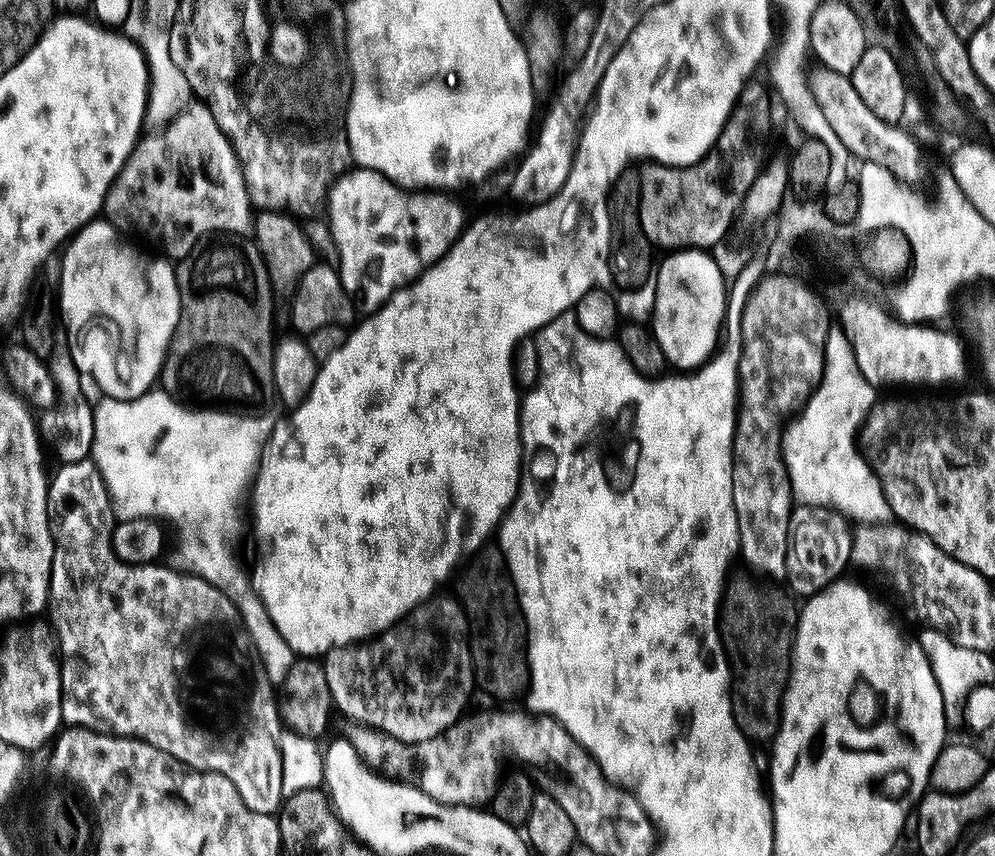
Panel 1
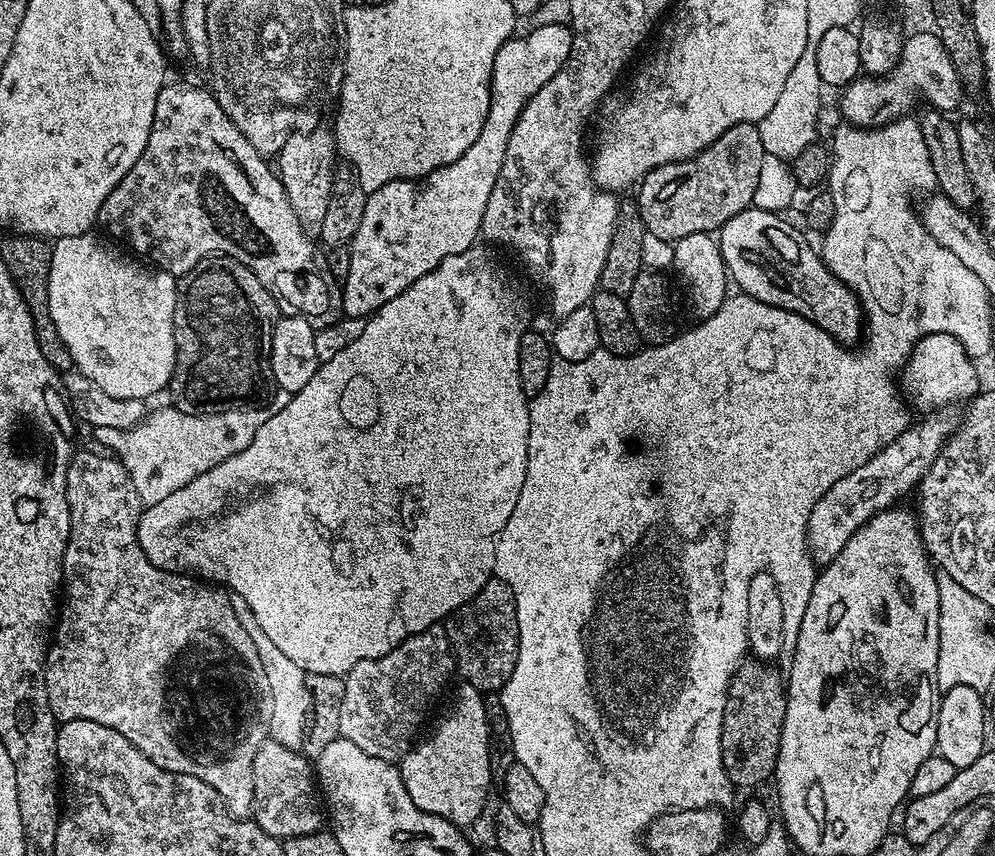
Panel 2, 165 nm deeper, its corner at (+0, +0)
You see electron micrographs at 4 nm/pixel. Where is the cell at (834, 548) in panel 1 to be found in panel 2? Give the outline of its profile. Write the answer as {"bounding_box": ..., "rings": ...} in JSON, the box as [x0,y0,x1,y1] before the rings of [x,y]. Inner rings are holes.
{"bounding_box":[808,414,954,566],"rings":[[[932,414],[921,424],[913,423],[905,432],[898,434],[894,442],[884,445],[882,457],[873,458],[867,464],[858,466],[846,478],[834,482],[822,498],[810,510],[810,522],[808,523],[808,552],[812,556],[812,562],[816,566],[829,564],[838,554],[842,554],[842,546],[850,542],[850,538],[870,518],[874,518],[876,512],[883,508],[893,507],[908,491],[915,489],[920,479],[928,473],[930,466],[940,456],[944,449],[944,441],[954,431],[954,420],[948,414]]]}

